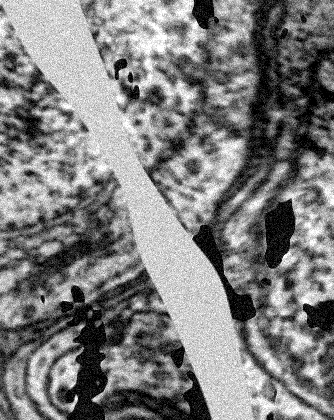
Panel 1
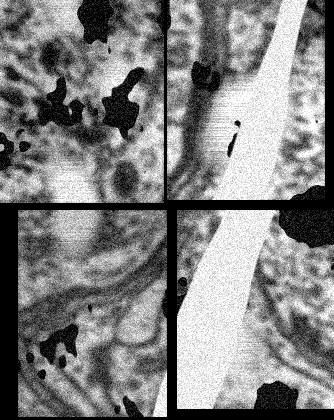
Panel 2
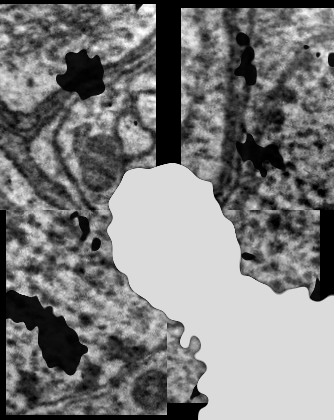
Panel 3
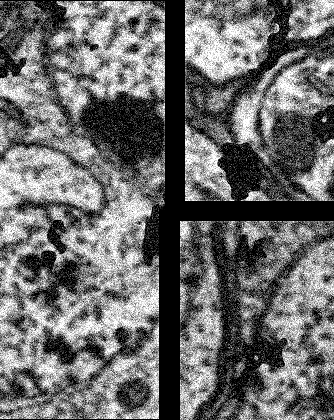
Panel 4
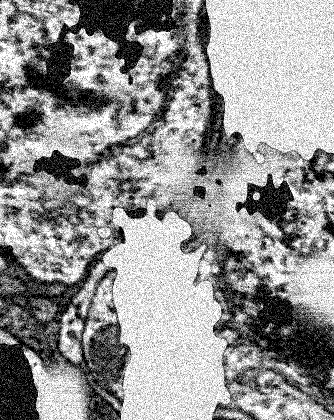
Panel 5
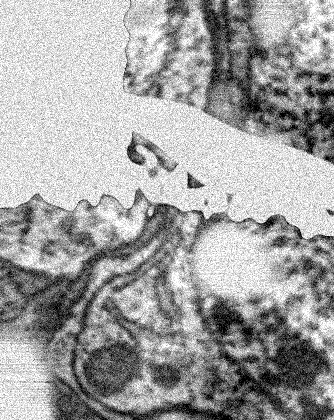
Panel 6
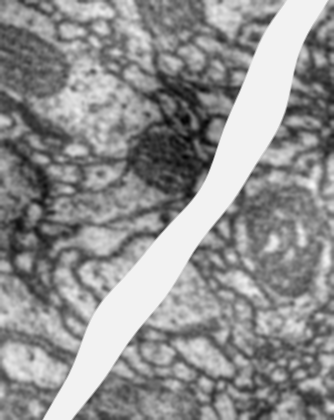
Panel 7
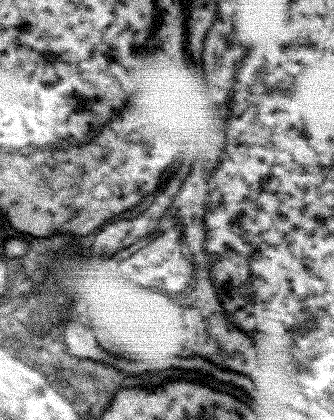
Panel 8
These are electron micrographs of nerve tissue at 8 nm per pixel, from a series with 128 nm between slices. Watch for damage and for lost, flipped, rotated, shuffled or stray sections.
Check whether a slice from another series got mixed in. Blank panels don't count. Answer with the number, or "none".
7

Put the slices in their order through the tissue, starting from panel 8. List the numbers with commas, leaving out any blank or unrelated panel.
8, 6, 5, 4, 3, 2, 1

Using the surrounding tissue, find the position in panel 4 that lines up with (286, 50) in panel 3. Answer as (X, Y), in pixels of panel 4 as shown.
(285, 263)

